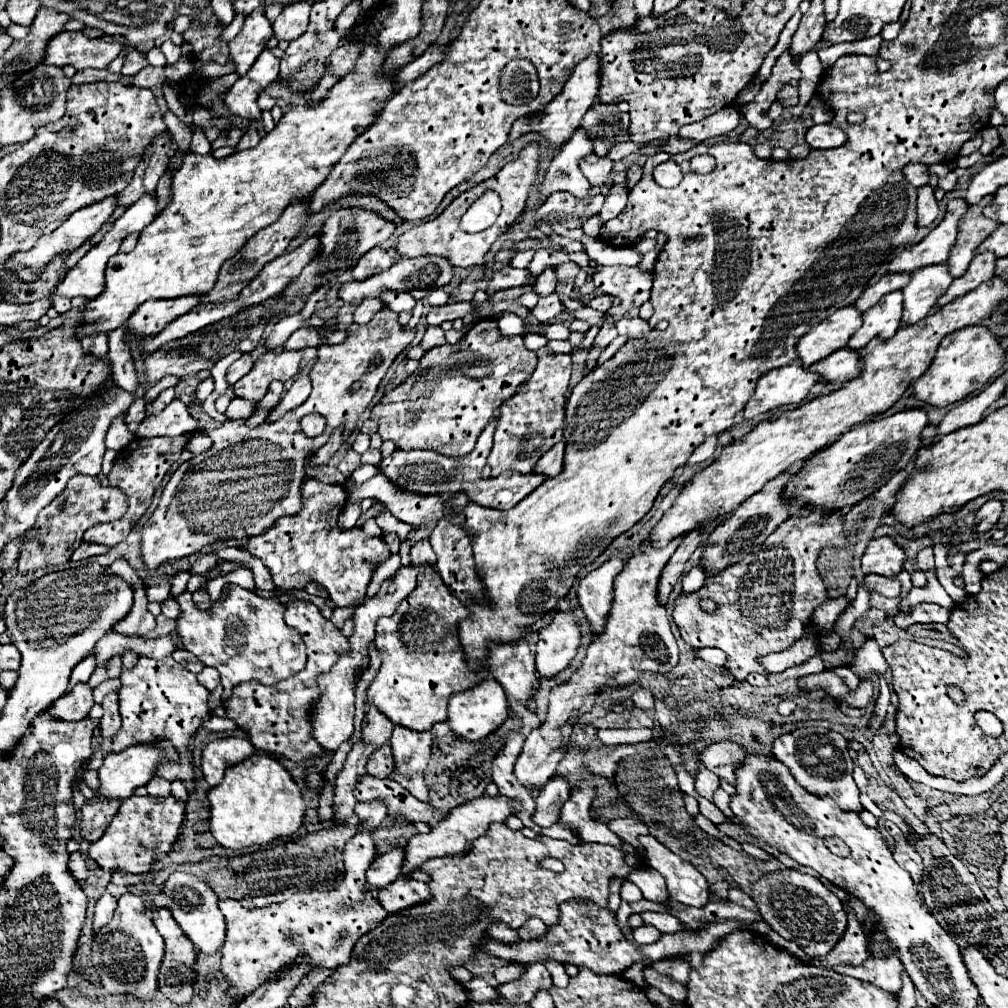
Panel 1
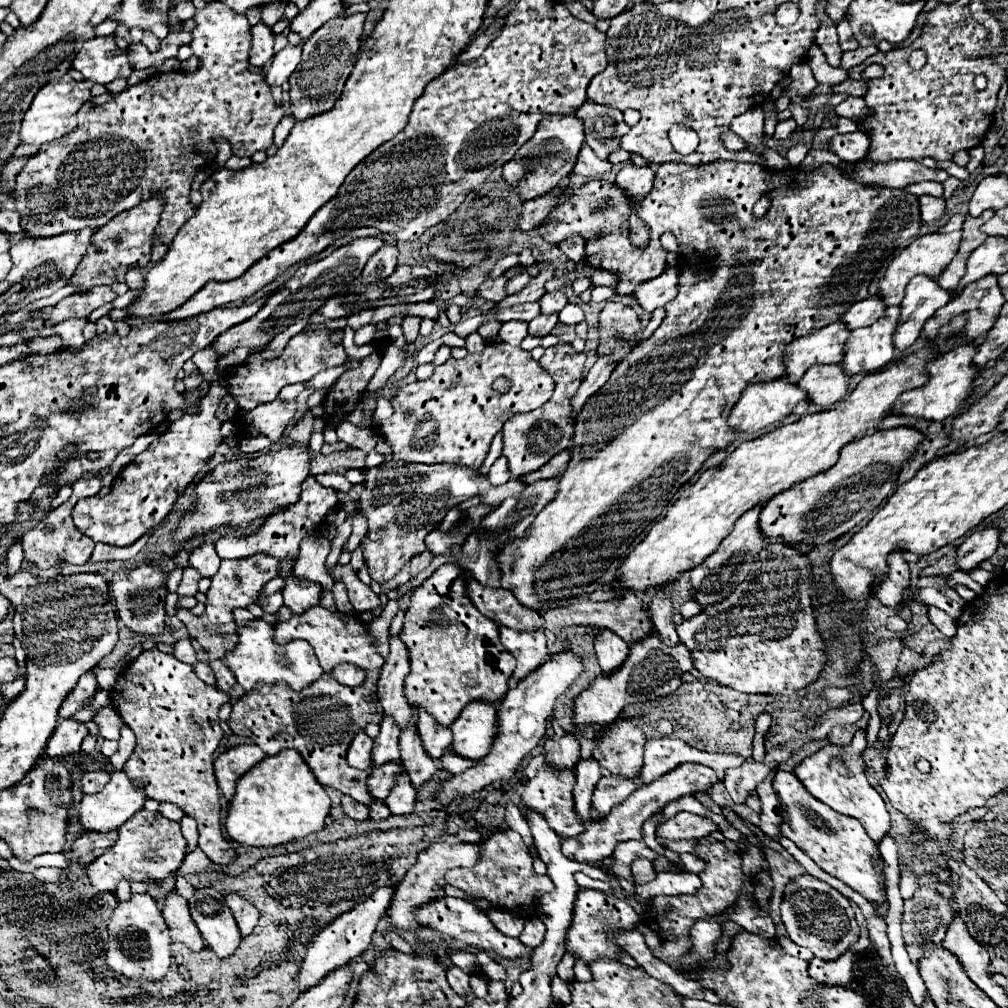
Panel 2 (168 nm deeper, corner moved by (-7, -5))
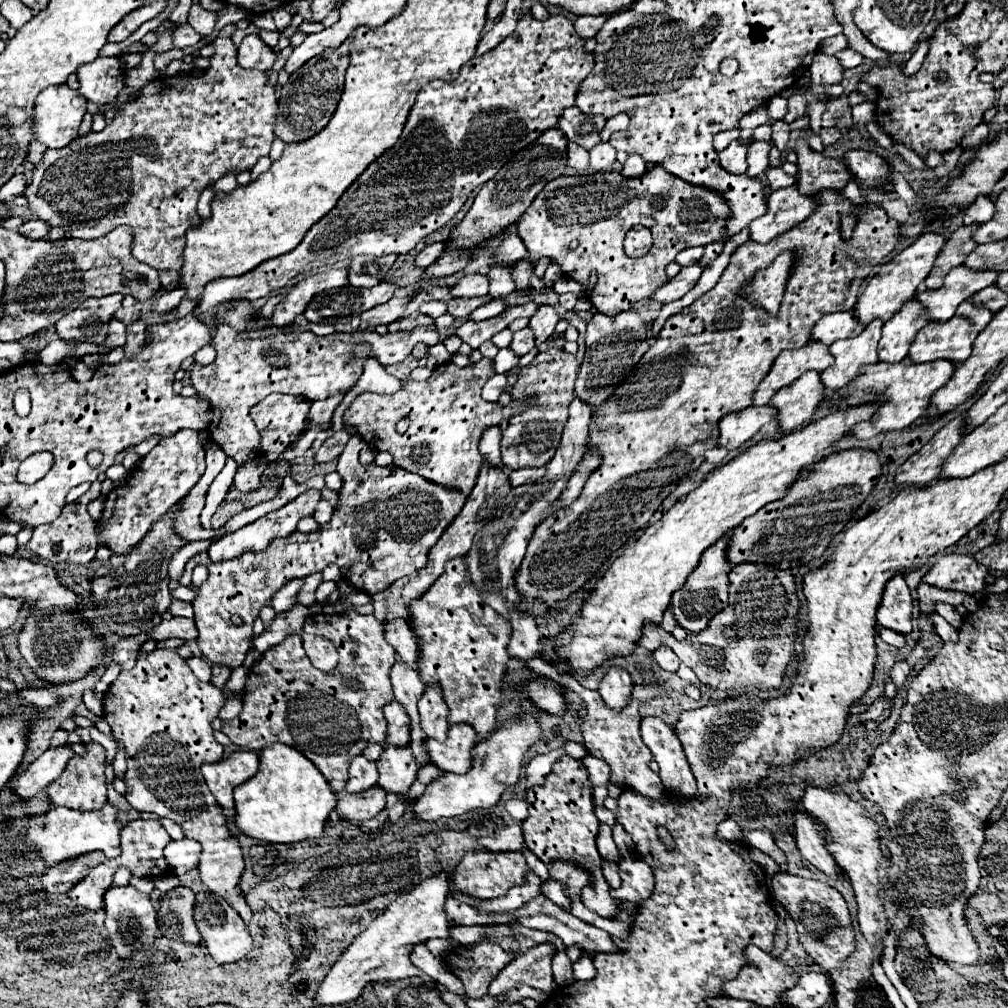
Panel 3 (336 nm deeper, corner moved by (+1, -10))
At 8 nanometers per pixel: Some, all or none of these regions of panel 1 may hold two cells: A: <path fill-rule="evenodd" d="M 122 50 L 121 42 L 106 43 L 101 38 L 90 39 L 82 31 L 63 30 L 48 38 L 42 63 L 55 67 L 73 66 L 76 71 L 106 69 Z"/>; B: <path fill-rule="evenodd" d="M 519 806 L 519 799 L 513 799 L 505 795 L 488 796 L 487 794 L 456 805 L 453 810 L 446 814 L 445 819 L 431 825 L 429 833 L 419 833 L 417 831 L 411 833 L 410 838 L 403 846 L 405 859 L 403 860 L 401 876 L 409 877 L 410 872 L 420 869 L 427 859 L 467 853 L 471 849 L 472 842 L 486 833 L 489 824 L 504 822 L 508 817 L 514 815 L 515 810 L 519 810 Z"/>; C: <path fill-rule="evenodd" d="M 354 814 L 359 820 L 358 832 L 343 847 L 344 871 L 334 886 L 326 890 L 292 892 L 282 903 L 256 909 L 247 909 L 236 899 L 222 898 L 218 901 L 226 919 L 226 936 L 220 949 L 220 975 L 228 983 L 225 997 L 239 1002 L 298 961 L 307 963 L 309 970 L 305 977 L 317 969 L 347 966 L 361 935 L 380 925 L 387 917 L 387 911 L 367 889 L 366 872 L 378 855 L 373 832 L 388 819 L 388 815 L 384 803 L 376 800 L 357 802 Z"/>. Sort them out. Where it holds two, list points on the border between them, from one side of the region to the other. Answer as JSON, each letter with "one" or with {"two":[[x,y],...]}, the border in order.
{"A":"one","B":"one","C":"one"}

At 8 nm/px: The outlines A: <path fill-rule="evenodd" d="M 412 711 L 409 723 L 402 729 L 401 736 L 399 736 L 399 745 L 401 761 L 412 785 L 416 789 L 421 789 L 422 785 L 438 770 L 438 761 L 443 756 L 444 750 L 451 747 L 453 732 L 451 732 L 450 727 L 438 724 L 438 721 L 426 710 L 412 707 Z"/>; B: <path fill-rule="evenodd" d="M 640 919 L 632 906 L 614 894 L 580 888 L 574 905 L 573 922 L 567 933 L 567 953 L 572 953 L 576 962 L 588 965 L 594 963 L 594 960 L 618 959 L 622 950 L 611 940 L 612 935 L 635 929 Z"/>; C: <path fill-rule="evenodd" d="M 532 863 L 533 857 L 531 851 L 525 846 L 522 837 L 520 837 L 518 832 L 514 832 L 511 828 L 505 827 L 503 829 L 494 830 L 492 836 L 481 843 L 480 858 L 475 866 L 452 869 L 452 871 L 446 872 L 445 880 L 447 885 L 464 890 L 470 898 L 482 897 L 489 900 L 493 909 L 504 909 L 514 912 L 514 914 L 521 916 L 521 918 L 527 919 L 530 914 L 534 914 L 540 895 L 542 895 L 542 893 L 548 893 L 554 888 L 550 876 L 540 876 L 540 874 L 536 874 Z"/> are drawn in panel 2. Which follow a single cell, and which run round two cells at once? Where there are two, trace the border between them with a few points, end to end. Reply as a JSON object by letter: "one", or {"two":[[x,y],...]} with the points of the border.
{"A":{"two":[[420,710],[418,712],[417,731],[423,748],[437,762]]},"B":"one","C":"one"}

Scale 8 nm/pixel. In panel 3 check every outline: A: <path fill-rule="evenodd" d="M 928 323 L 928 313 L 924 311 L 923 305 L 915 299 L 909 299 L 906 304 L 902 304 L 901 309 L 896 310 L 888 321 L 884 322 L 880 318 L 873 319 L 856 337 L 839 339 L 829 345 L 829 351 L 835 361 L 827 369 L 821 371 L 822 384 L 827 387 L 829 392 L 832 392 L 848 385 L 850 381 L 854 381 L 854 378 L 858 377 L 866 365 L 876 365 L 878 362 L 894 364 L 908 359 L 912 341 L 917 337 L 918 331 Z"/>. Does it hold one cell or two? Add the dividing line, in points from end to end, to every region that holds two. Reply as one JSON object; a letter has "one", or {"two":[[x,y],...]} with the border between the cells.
{"A":{"two":[[885,322],[881,328],[880,338],[877,343],[877,357],[879,361]]}}

